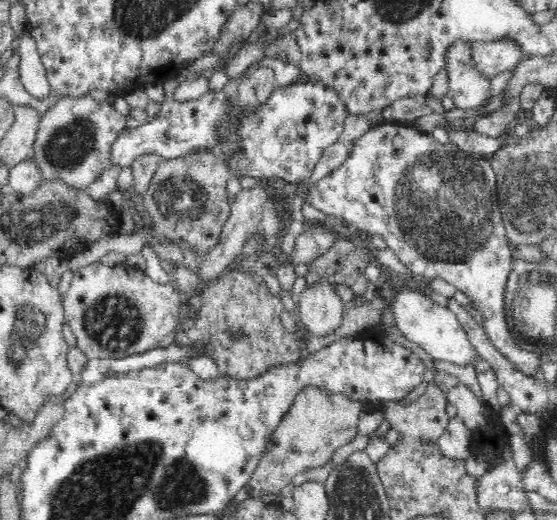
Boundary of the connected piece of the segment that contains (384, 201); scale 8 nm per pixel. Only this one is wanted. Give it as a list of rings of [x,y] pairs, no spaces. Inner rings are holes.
[[[382,122],[381,125],[372,126],[360,140],[356,140],[356,147],[352,150],[348,159],[338,169],[333,170],[329,176],[326,176],[326,178],[320,180],[308,190],[306,202],[325,215],[334,215],[338,219],[344,219],[351,228],[364,230],[364,232],[374,234],[374,236],[380,236],[380,238],[386,242],[387,247],[396,254],[399,260],[408,267],[413,275],[423,276],[428,280],[446,280],[446,282],[452,284],[458,291],[464,293],[470,300],[470,304],[481,313],[481,325],[484,326],[484,330],[488,333],[490,343],[494,344],[498,350],[512,359],[512,361],[522,369],[522,372],[528,375],[539,374],[538,366],[540,357],[535,353],[522,349],[514,343],[514,339],[512,339],[510,330],[508,329],[508,324],[506,324],[505,299],[507,294],[507,280],[513,267],[513,256],[512,250],[510,250],[511,242],[509,241],[500,213],[501,205],[497,199],[497,177],[495,176],[495,170],[489,158],[465,152],[456,144],[452,144],[450,140],[447,144],[440,144],[440,142],[436,142],[432,134],[427,135],[426,132],[420,132],[420,130],[416,130],[415,127],[410,128],[407,124]]]

